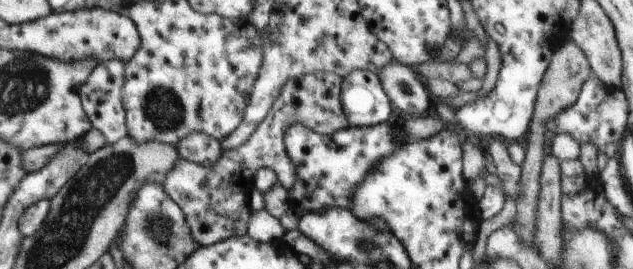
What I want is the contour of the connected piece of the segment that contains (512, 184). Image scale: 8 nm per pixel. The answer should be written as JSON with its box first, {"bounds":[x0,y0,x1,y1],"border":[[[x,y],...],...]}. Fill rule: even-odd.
{"bounds":[488,137,521,201],"border":[[[492,137],[488,142],[488,154],[492,157],[492,164],[496,168],[496,176],[502,183],[504,193],[507,193],[515,201],[520,191],[519,180],[521,178],[521,167],[515,165],[511,160],[505,142],[499,137]]]}

